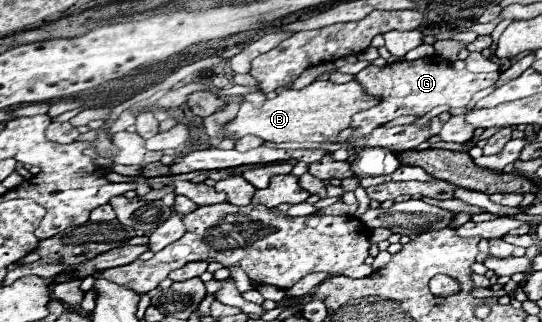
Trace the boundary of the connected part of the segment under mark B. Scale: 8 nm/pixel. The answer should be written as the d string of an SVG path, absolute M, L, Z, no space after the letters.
M313 81L311 85L295 91L281 89L277 97L267 99L263 105L253 105L243 101L235 119L223 125L221 135L233 141L239 141L245 135L255 135L271 143L325 143L333 141L345 127L351 123L351 115L363 109L369 109L377 103L377 97L371 97L363 91L357 81L343 85L331 81Z

